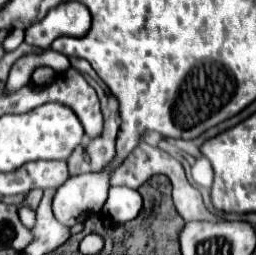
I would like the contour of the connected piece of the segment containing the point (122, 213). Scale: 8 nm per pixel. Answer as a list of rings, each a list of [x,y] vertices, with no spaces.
[[[111,188],[102,213],[116,224],[133,220],[141,210],[141,194],[133,188]]]

